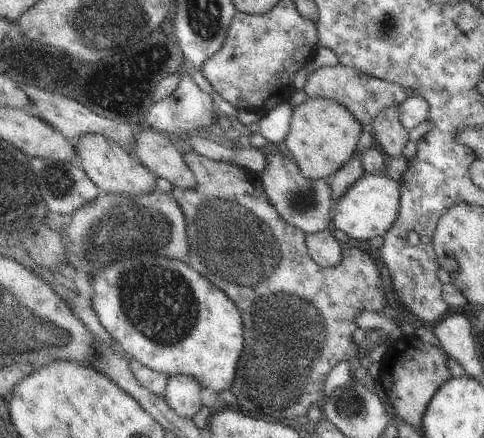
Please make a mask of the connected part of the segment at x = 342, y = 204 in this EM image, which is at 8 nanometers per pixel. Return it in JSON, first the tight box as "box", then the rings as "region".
{"box":[332,175,400,241],"region":[[[362,175],[338,204],[332,217],[335,228],[342,230],[349,238],[368,241],[376,236],[384,236],[398,218],[400,208],[400,192],[398,181],[382,175]]]}

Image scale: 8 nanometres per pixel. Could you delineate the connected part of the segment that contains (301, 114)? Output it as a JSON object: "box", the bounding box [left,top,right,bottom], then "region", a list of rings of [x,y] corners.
{"box":[282,99,363,180],"region":[[[307,99],[293,109],[289,132],[282,142],[283,149],[296,160],[298,168],[308,180],[330,179],[354,156],[363,131],[362,125],[348,112],[346,106],[336,100]]]}

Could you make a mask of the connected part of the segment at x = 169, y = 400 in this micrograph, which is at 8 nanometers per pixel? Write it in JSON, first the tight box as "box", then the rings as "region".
{"box":[163,375,204,420],"region":[[[184,375],[171,376],[163,399],[178,416],[193,420],[194,415],[204,407],[201,391],[200,384],[194,378]]]}

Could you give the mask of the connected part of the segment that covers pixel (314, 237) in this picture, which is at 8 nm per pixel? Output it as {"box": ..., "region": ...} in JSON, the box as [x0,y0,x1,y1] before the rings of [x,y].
{"box":[306,229,342,268],"region":[[[326,229],[314,234],[306,234],[306,246],[310,258],[322,268],[334,268],[342,260],[342,243]]]}

